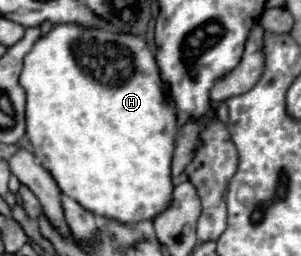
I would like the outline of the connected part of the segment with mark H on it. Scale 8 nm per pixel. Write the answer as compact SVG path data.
M57 24L51 28L51 32L43 38L39 38L33 46L33 50L25 56L25 66L19 78L19 84L27 92L27 138L33 144L33 154L37 162L51 172L61 192L73 200L77 200L85 210L93 212L95 216L107 216L115 218L125 224L137 224L145 220L153 220L157 212L163 212L169 206L169 200L173 198L173 180L171 180L171 158L175 148L175 136L179 132L177 122L177 110L175 104L171 106L171 98L167 94L167 86L161 80L161 72L155 62L155 54L147 48L143 38L131 36L131 34L113 34L103 28L83 28L75 24Z

